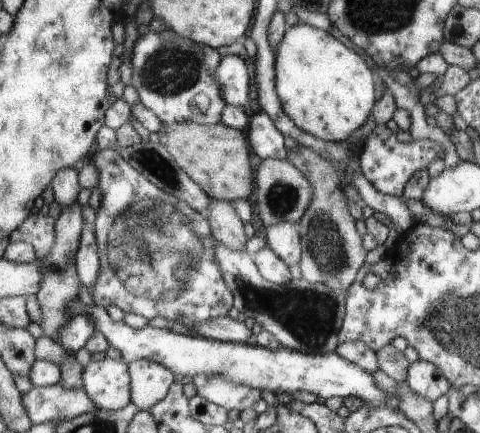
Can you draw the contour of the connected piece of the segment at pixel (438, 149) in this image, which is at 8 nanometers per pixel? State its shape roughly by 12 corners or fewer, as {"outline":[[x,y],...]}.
{"outline":[[379,124],[359,153],[377,192],[403,194],[409,178],[444,158],[434,140],[403,144]]}

